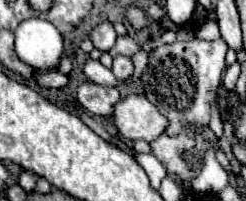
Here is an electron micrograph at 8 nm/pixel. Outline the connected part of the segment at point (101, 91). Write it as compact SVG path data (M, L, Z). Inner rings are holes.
M93 82L81 84L77 90L77 102L93 112L95 116L111 116L113 114L113 106L121 100L119 90L117 88L107 88L107 86L99 86Z

